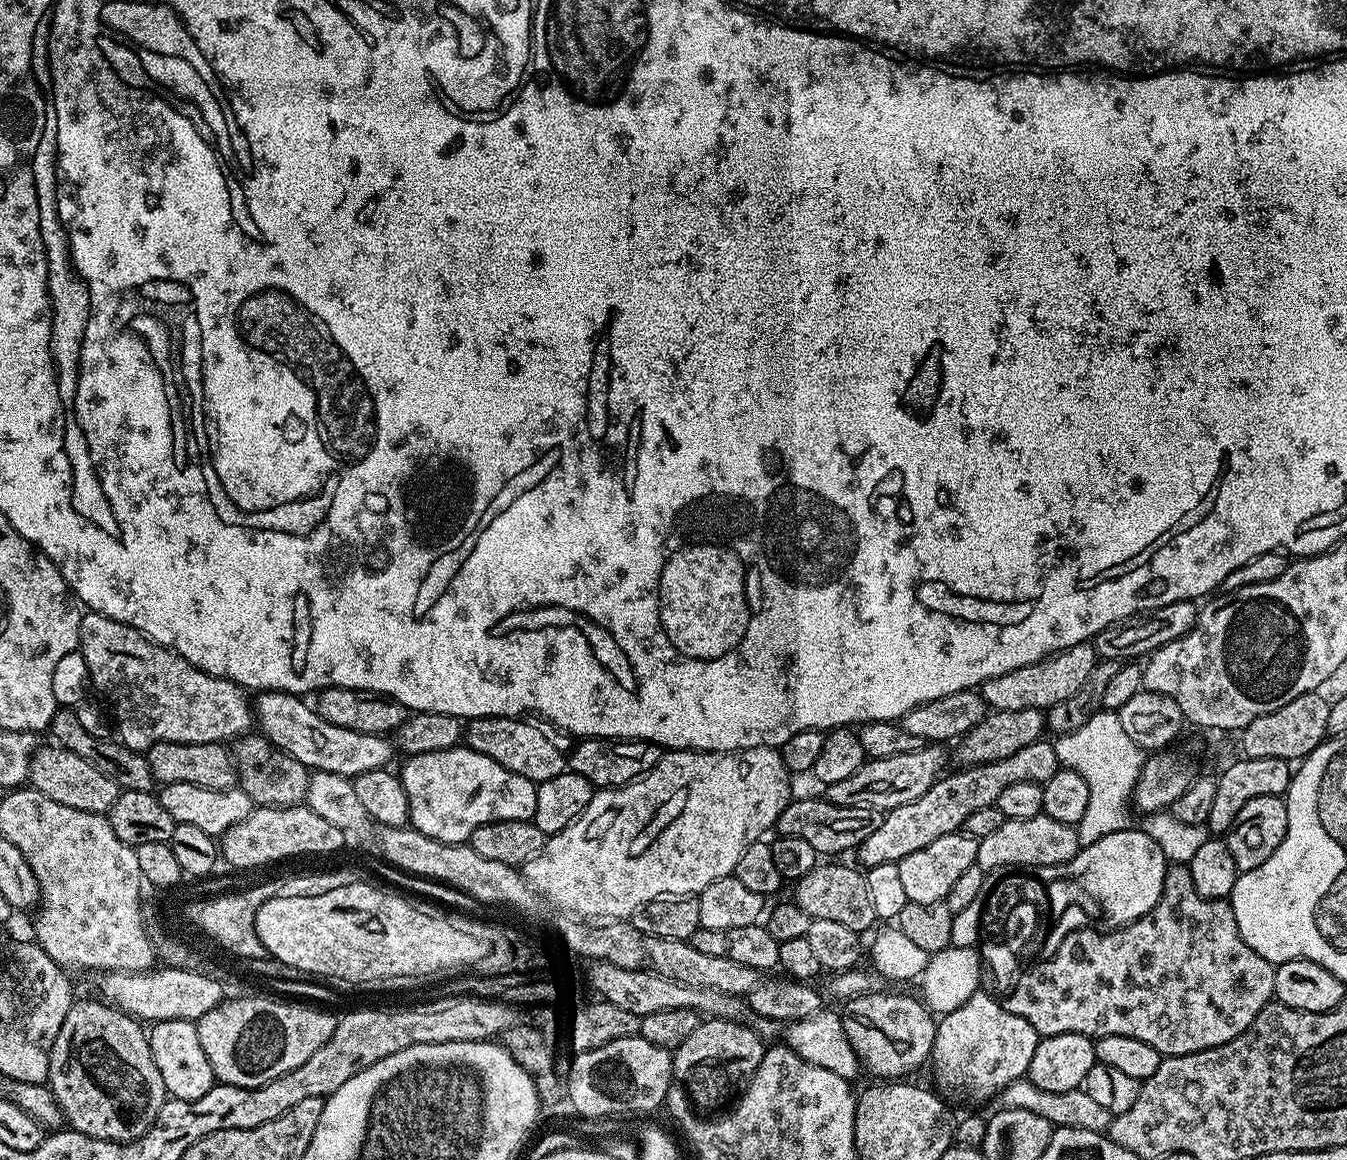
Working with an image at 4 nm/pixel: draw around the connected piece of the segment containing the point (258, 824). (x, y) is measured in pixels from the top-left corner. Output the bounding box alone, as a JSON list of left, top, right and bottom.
[222,806,345,869]

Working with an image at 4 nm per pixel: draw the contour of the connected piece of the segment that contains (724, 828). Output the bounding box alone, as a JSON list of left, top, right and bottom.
[522,748,793,918]

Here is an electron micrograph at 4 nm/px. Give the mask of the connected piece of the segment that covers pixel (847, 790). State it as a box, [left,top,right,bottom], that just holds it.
[826,742,944,810]

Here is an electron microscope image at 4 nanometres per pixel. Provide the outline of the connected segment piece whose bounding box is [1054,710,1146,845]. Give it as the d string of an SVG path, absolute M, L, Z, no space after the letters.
M1119 711L1096 712L1090 722L1078 726L1078 730L1059 733L1054 743L1060 767L1082 774L1090 786L1090 802L1086 806L1086 814L1082 814L1079 824L1075 825L1081 845L1097 842L1103 835L1120 830L1125 823L1124 807L1130 804L1146 752L1136 745L1126 730L1122 730Z

